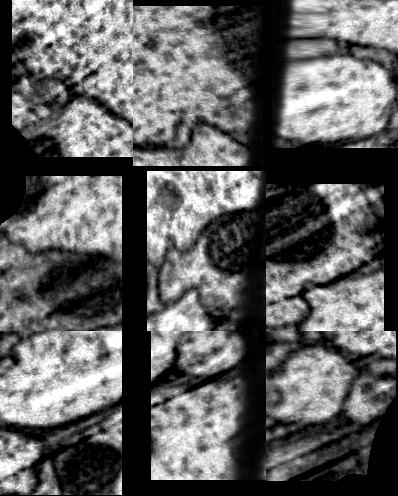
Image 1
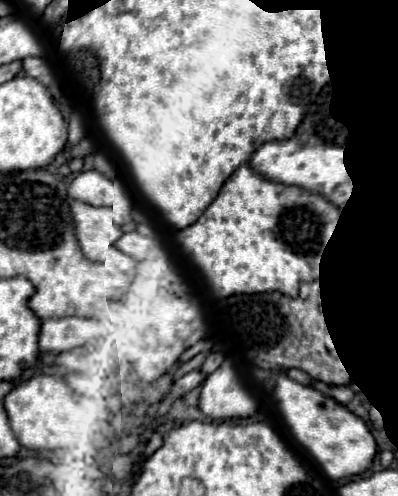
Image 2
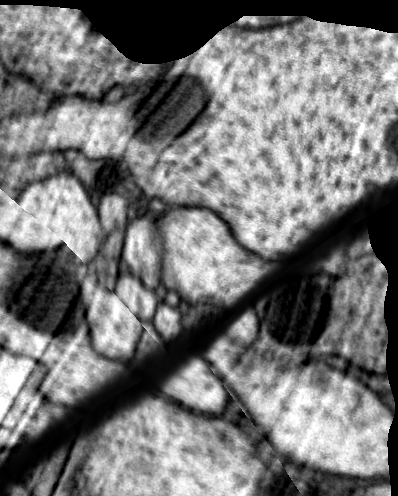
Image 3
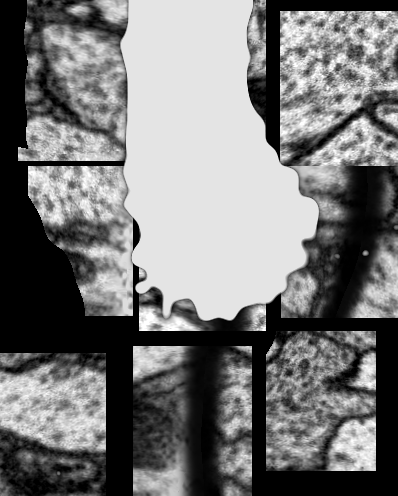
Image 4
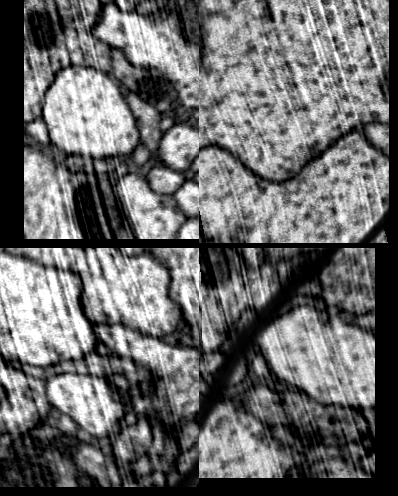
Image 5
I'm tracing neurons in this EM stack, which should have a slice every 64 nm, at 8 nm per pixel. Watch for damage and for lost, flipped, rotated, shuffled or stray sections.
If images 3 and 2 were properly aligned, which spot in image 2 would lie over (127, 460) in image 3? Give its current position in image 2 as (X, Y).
(177, 490)

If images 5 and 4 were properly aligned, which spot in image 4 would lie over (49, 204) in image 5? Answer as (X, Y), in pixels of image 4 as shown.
(109, 88)

